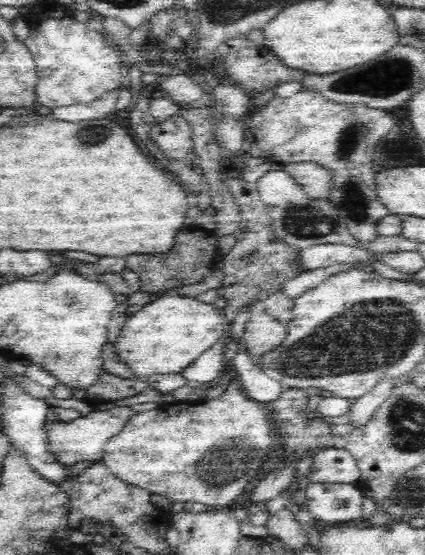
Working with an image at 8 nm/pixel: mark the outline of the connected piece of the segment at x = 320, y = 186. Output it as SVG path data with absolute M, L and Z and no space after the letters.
M313 161L283 165L284 170L301 185L310 199L327 198L332 185L332 169L324 169Z

